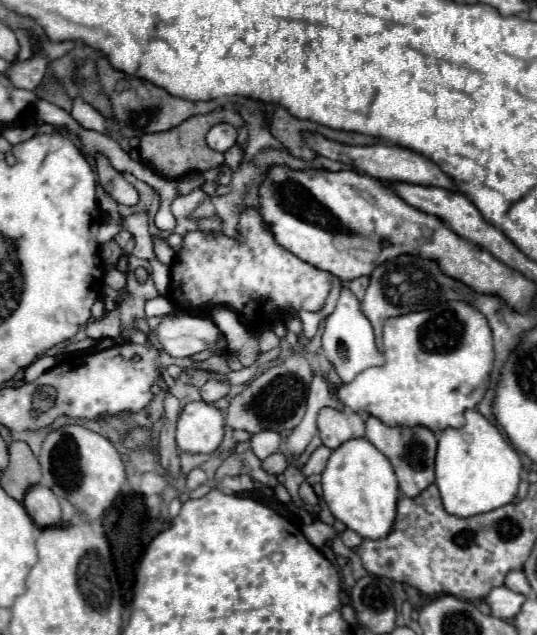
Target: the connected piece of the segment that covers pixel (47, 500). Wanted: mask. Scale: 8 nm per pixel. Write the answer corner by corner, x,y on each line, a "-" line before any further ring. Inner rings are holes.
32,486
24,498
24,508
40,528
52,528
60,524
60,502
46,486

